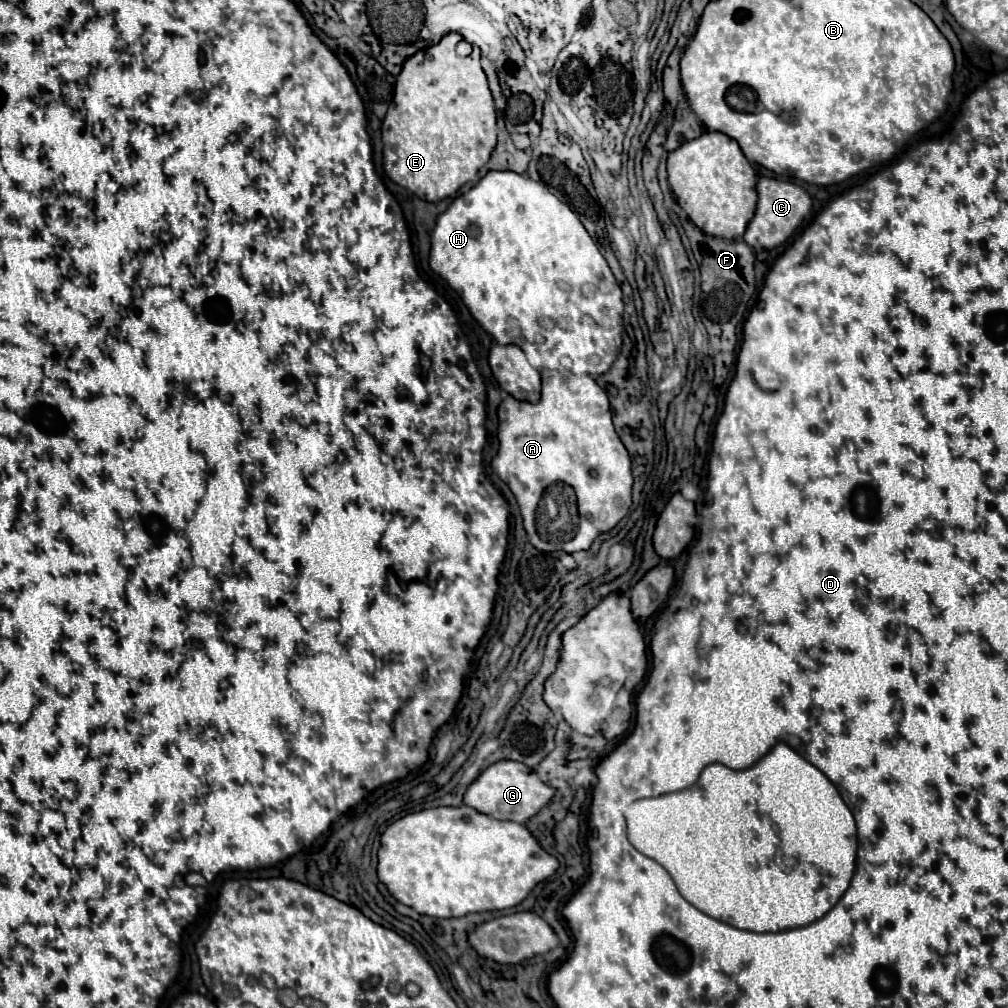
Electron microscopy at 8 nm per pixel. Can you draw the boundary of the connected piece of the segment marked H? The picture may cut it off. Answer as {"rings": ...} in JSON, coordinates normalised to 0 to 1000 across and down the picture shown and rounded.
{"rings":[[[486,169],[472,185],[468,185],[464,190],[460,190],[458,194],[454,194],[442,210],[438,210],[433,218],[431,230],[429,230],[429,250],[427,250],[427,266],[438,274],[446,286],[450,286],[456,296],[460,298],[460,302],[464,304],[466,312],[476,319],[476,323],[490,333],[490,337],[494,341],[512,341],[520,347],[524,359],[532,365],[544,365],[544,367],[558,367],[558,365],[565,365],[565,369],[569,371],[585,371],[585,373],[595,373],[599,369],[603,369],[603,365],[607,363],[607,359],[611,357],[615,343],[617,343],[617,288],[615,282],[611,280],[603,260],[599,258],[599,254],[595,252],[591,240],[585,236],[585,232],[581,230],[581,226],[577,224],[577,220],[573,218],[573,214],[565,208],[563,202],[556,200],[548,190],[544,190],[544,187],[540,183],[534,183],[530,179],[526,179],[520,173],[512,173],[506,169]]]}

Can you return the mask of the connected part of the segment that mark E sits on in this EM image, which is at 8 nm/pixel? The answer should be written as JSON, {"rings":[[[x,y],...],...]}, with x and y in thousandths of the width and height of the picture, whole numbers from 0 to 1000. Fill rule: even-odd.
{"rings":[[[446,32],[442,34],[435,44],[423,48],[423,50],[417,50],[413,52],[411,56],[407,56],[401,65],[399,65],[399,71],[395,73],[395,79],[393,79],[393,89],[391,89],[391,99],[385,107],[385,113],[379,121],[379,141],[381,141],[381,169],[383,173],[397,185],[405,187],[407,190],[411,190],[415,196],[419,198],[425,198],[425,200],[435,200],[438,196],[444,196],[444,194],[450,194],[460,183],[464,181],[470,181],[474,177],[474,169],[484,161],[490,145],[492,145],[492,107],[490,107],[490,99],[488,99],[488,93],[486,93],[486,87],[484,87],[484,79],[482,79],[482,73],[476,65],[476,48],[474,46],[468,46],[468,52],[464,56],[456,56],[452,52],[452,46],[454,42],[458,42],[460,38],[452,32]]]}

